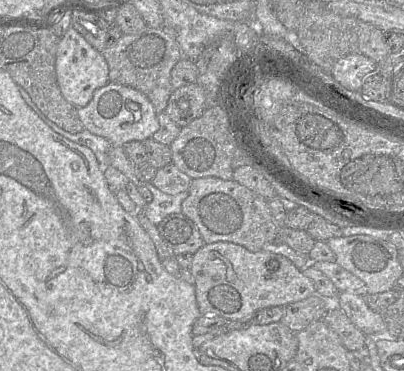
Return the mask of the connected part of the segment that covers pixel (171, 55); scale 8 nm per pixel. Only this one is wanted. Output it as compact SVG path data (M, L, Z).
M146 25L141 32L122 35L114 45L106 47L102 54L108 64L110 82L142 92L153 104L157 115L164 112L172 92L171 70L183 58L181 49L169 30Z

